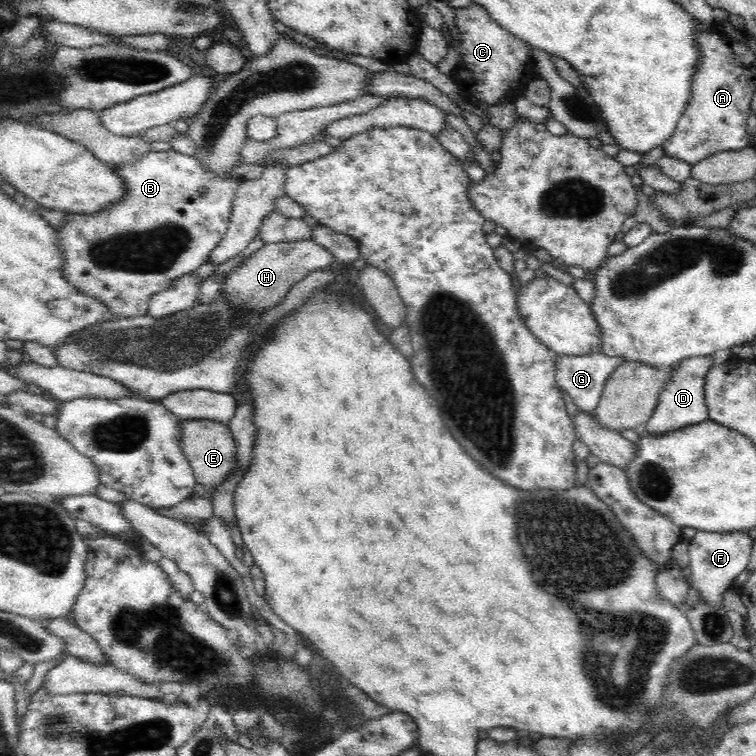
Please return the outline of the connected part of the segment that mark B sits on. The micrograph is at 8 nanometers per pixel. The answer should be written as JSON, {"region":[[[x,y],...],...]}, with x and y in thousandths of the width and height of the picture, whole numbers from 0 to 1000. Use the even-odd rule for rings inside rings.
{"region":[[[230,197],[221,200],[198,200],[188,209],[177,210],[175,214],[164,217],[146,217],[149,221],[151,230],[155,230],[165,243],[165,255],[163,261],[143,271],[139,276],[122,283],[98,283],[89,282],[90,294],[85,299],[75,302],[77,328],[85,336],[85,354],[82,362],[85,368],[98,378],[99,384],[104,384],[114,392],[134,397],[140,405],[142,411],[149,415],[153,422],[160,421],[180,421],[183,418],[196,417],[196,398],[202,389],[212,388],[214,384],[222,384],[230,370],[235,370],[239,365],[251,362],[257,357],[262,357],[267,349],[274,347],[278,333],[291,320],[295,310],[304,299],[304,284],[307,269],[311,263],[311,254],[317,243],[315,237],[310,237],[310,230],[282,230],[263,216],[255,206],[238,204]]]}

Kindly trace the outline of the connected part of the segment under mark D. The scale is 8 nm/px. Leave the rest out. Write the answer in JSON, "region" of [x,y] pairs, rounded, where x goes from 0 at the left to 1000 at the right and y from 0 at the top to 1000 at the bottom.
{"region":[[[942,470],[913,472],[905,475],[899,481],[894,481],[890,499],[877,511],[865,545],[857,558],[848,565],[848,570],[861,577],[878,577],[884,571],[902,569],[902,565],[934,558],[938,545],[933,528],[931,505],[934,505],[934,495],[942,489],[943,484],[944,472]]]}

